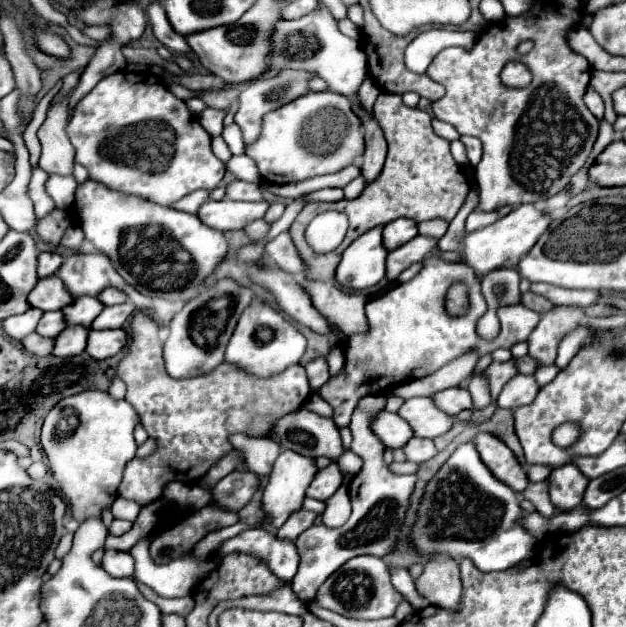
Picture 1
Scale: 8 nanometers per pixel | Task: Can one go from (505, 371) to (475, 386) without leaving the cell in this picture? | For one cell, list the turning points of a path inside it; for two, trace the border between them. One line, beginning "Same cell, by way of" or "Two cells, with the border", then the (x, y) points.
Two cells, with the border (484, 371), (488, 379), (488, 388), (490, 389), (493, 403)

